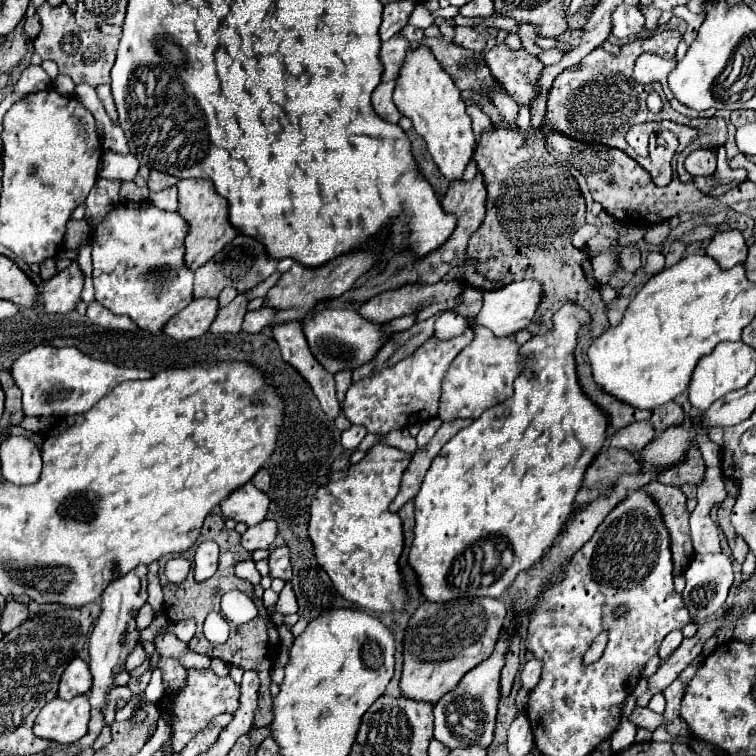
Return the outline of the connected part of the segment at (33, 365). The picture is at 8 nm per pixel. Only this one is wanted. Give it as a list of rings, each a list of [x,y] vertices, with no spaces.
[[[38,345],[22,357],[18,357],[12,365],[12,377],[18,383],[22,391],[22,413],[26,417],[68,417],[78,415],[82,411],[88,411],[94,407],[106,393],[110,393],[116,385],[128,379],[148,379],[152,377],[152,371],[148,369],[132,367],[118,367],[108,361],[92,359],[84,355],[76,347],[50,347],[50,345]]]

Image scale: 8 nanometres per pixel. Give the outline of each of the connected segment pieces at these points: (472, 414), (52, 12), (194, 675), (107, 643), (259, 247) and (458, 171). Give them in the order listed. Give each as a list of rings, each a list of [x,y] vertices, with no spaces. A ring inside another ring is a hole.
[[[474,325],[474,341],[456,355],[442,382],[442,395],[438,417],[442,421],[450,419],[478,419],[482,411],[498,405],[513,395],[514,379],[524,371],[524,361],[520,355],[520,345],[514,335],[498,339],[490,329]],[[464,365],[464,367],[460,367]],[[466,395],[466,399],[464,399]]]
[[[46,1],[44,5],[38,7],[38,15],[40,15],[42,29],[34,39],[34,47],[42,59],[54,61],[58,65],[58,71],[64,75],[70,75],[74,83],[88,83],[92,87],[110,83],[110,69],[116,59],[118,37],[104,35],[100,29],[90,29],[90,31],[80,29],[66,3],[52,7]]]
[[[212,669],[206,671],[188,671],[188,685],[186,689],[178,691],[176,695],[166,695],[162,701],[164,713],[170,715],[172,719],[172,745],[174,751],[182,751],[186,743],[200,731],[204,729],[216,715],[222,713],[233,714],[238,709],[238,697],[240,697],[240,687],[230,679],[230,677],[218,677]]]
[[[138,565],[128,575],[118,577],[116,581],[112,581],[102,593],[102,613],[100,613],[94,629],[92,629],[90,647],[88,647],[88,651],[90,651],[90,671],[92,671],[92,677],[94,677],[92,691],[88,695],[88,701],[92,707],[102,709],[106,705],[106,695],[110,693],[110,687],[114,685],[114,677],[120,673],[122,663],[126,661],[128,653],[136,647],[138,631],[136,631],[136,621],[130,617],[130,611],[140,609],[148,599],[146,573],[148,573],[146,565]]]
[[[236,235],[220,253],[216,253],[194,273],[194,297],[218,297],[224,287],[234,287],[238,293],[244,293],[268,279],[276,271],[276,265],[276,259],[266,257],[266,249],[262,243],[246,235]]]
[[[428,47],[408,51],[406,63],[400,69],[396,83],[398,87],[394,91],[394,103],[398,111],[412,121],[414,131],[426,141],[426,147],[440,173],[448,181],[462,179],[466,165],[474,157],[476,137],[460,89],[454,87],[454,81],[450,75],[446,75],[446,71],[442,71]]]

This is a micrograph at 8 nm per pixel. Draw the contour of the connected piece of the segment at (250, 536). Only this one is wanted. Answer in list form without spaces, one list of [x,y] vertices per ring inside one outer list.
[[[262,521],[254,527],[248,527],[248,531],[242,535],[242,547],[246,551],[256,551],[256,549],[268,549],[276,537],[276,521]]]

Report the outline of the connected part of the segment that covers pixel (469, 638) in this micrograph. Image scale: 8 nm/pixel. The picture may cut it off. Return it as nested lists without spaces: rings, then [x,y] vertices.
[[[464,597],[448,603],[424,601],[408,621],[404,631],[404,667],[400,691],[414,701],[438,703],[458,681],[492,653],[506,621],[506,605],[492,597]]]

